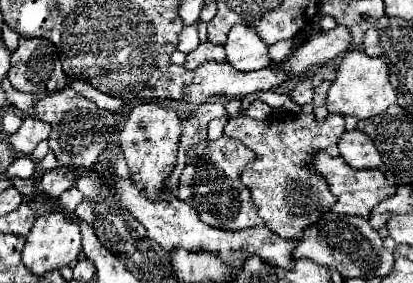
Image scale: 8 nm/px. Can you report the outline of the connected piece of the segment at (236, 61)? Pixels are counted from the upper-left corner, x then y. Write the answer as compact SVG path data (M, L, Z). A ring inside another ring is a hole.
M237 23L231 29L223 47L227 53L225 61L237 71L257 71L271 63L271 59L267 57L267 45L251 27L243 23Z

